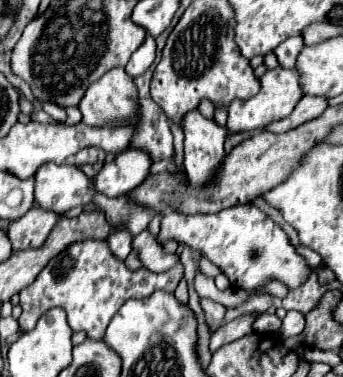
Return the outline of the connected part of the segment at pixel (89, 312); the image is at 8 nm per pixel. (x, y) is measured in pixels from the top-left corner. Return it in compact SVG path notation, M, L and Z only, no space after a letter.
M80 241L76 245L70 245L64 253L56 255L46 265L46 269L36 277L36 281L18 293L20 307L22 307L18 325L20 325L20 331L26 333L36 327L36 321L48 309L62 307L68 313L72 331L84 331L88 339L102 341L112 315L128 299L146 299L158 289L174 293L182 277L184 277L182 263L176 263L170 271L164 271L158 275L150 273L144 267L140 267L138 271L130 271L124 265L124 261L112 255L106 241Z

